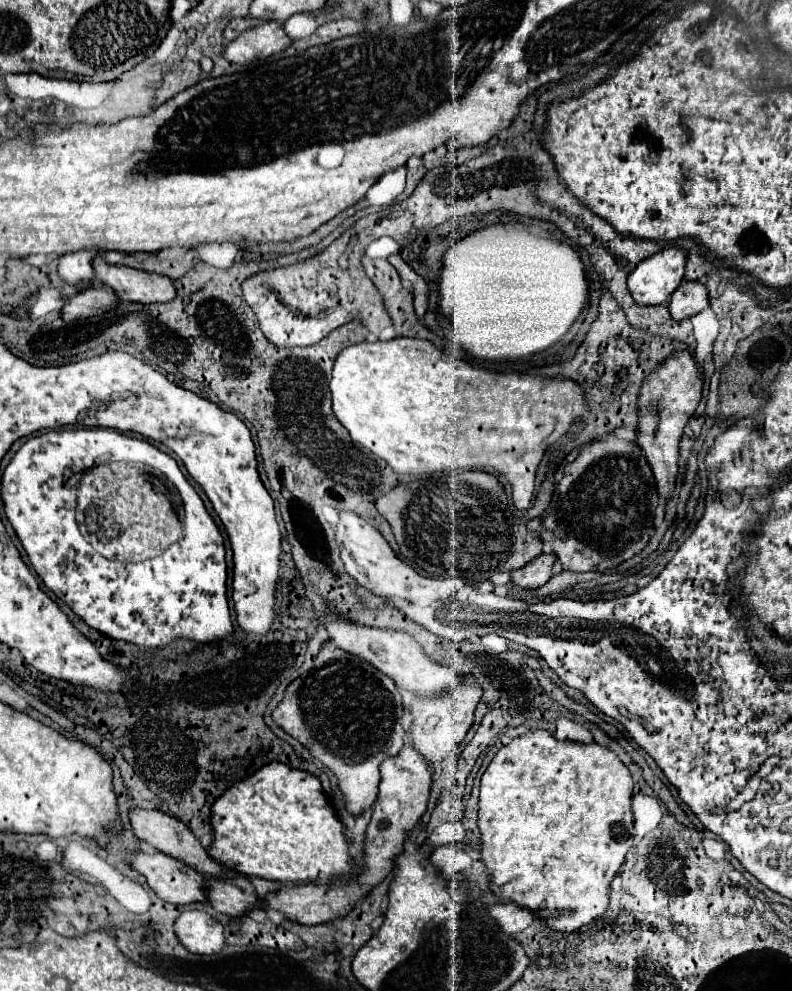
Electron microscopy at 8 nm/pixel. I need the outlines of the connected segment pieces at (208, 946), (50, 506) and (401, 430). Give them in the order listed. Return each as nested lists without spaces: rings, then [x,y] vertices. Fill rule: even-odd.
[[[183,911],[175,921],[179,943],[197,955],[213,955],[223,949],[223,925],[205,911]]]
[[[75,429],[75,431],[49,431],[49,433],[43,433],[43,435],[39,435],[39,437],[29,439],[29,441],[15,453],[15,457],[11,459],[11,463],[9,463],[7,469],[3,471],[3,479],[1,479],[1,499],[3,499],[3,503],[5,503],[5,515],[7,515],[9,523],[13,525],[13,529],[15,529],[15,533],[17,533],[17,537],[19,537],[19,541],[21,541],[25,553],[27,553],[27,557],[29,557],[29,563],[33,565],[35,573],[43,579],[45,587],[47,587],[49,591],[53,591],[59,599],[63,599],[63,601],[75,611],[75,615],[79,615],[89,627],[97,629],[99,633],[103,633],[103,635],[107,635],[107,637],[111,637],[111,639],[121,639],[121,641],[133,643],[133,645],[143,647],[143,649],[165,649],[165,647],[169,647],[175,639],[189,639],[189,641],[203,643],[203,645],[219,645],[225,637],[231,637],[231,635],[233,635],[231,613],[229,613],[229,607],[227,607],[227,593],[225,593],[227,565],[225,565],[223,537],[221,537],[221,533],[219,533],[213,517],[207,513],[201,497],[197,495],[197,491],[193,489],[193,485],[191,485],[191,483],[185,479],[185,475],[181,473],[177,461],[175,461],[173,457],[169,457],[167,453],[159,451],[157,447],[149,445],[147,441],[135,439],[135,437],[127,437],[127,435],[123,435],[123,433],[119,433],[119,431],[109,431],[109,429]],[[105,453],[111,453],[111,455],[113,455],[115,459],[119,459],[119,461],[147,463],[147,465],[163,471],[163,475],[167,475],[167,479],[171,479],[171,483],[175,483],[175,487],[177,487],[177,491],[179,491],[179,495],[181,495],[181,499],[183,499],[183,511],[185,511],[185,513],[183,513],[183,533],[181,533],[181,539],[177,539],[177,541],[175,541],[171,547],[167,547],[167,551],[163,551],[161,555],[157,555],[157,557],[153,557],[153,559],[147,559],[147,561],[141,561],[141,563],[109,561],[109,559],[105,559],[103,555],[99,555],[99,553],[87,543],[87,539],[81,535],[79,525],[77,525],[77,521],[75,521],[77,497],[75,497],[73,489],[67,489],[67,487],[65,487],[65,481],[67,481],[73,473],[79,473],[79,471],[83,471],[83,469],[91,469],[93,463],[95,463],[95,459],[97,459],[99,455],[105,455]]]
[[[395,337],[391,341],[375,343],[363,341],[345,347],[335,359],[331,393],[333,413],[351,433],[353,441],[385,459],[393,467],[393,471],[413,475],[451,469],[489,471],[497,477],[505,477],[511,483],[513,503],[517,509],[527,509],[531,503],[535,471],[543,459],[547,445],[561,439],[571,429],[573,421],[583,417],[589,409],[583,387],[573,383],[569,377],[553,379],[548,376],[493,372],[479,366],[471,367],[463,359],[449,357],[431,341],[413,337]]]

